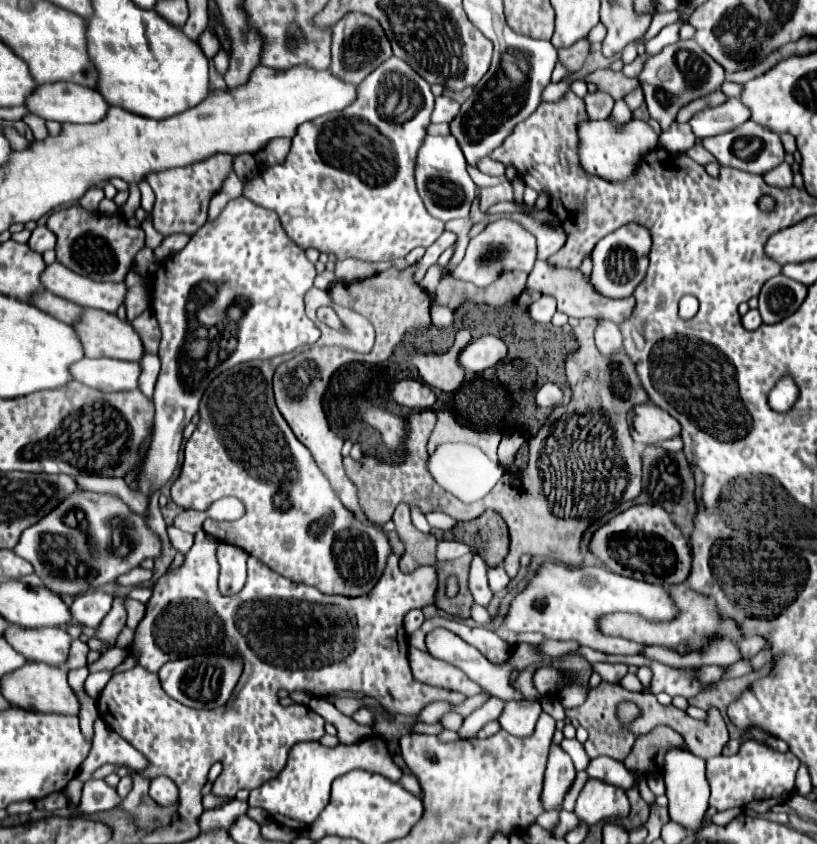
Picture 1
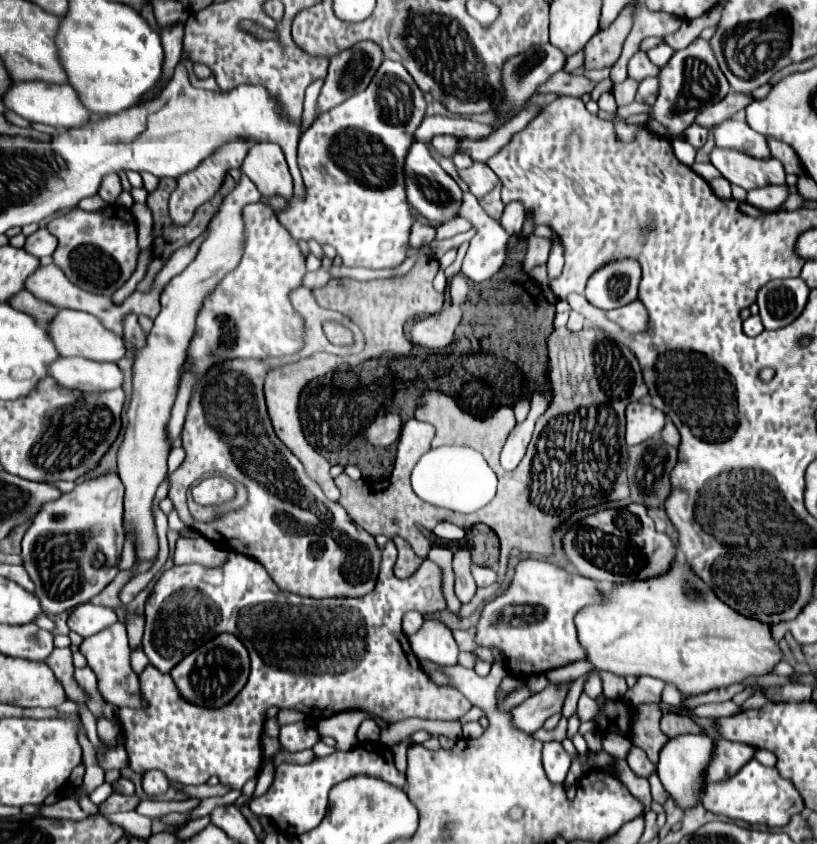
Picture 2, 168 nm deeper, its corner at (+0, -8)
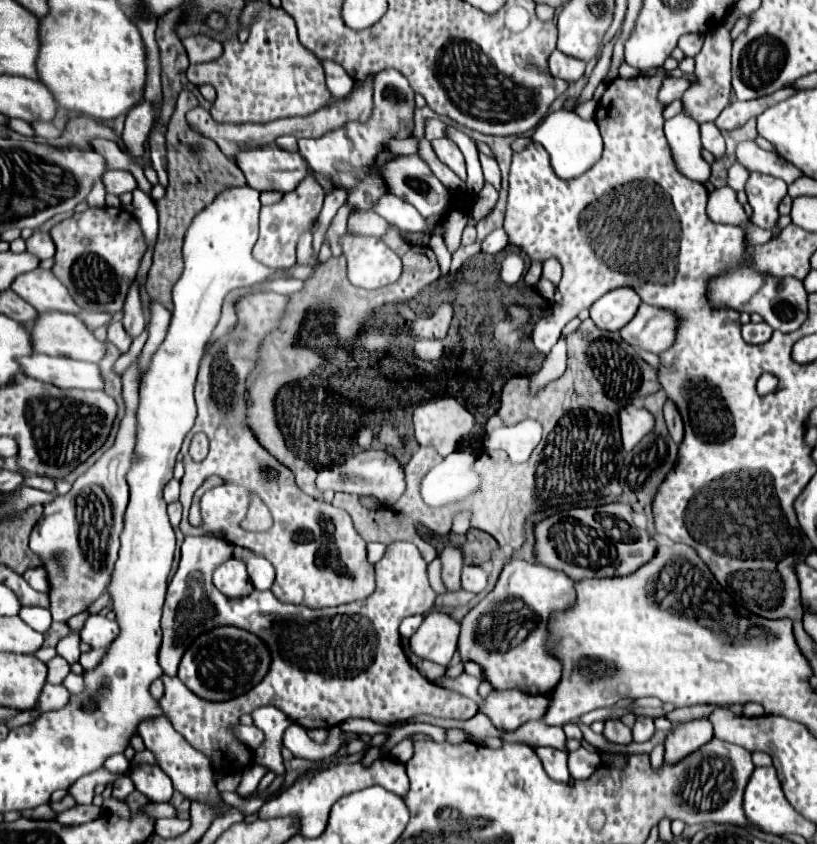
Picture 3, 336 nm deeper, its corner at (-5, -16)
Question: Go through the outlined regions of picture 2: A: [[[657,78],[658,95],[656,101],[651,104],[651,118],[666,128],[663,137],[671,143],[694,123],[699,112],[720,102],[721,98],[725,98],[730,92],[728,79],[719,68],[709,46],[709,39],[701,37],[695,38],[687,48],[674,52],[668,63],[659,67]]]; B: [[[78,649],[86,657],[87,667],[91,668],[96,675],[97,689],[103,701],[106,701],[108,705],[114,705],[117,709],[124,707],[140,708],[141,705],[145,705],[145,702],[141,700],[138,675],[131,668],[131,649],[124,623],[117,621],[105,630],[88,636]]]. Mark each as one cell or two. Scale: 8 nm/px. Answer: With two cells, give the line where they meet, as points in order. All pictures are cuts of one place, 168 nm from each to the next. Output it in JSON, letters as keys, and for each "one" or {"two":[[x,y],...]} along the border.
{"A":"one","B":"one"}

